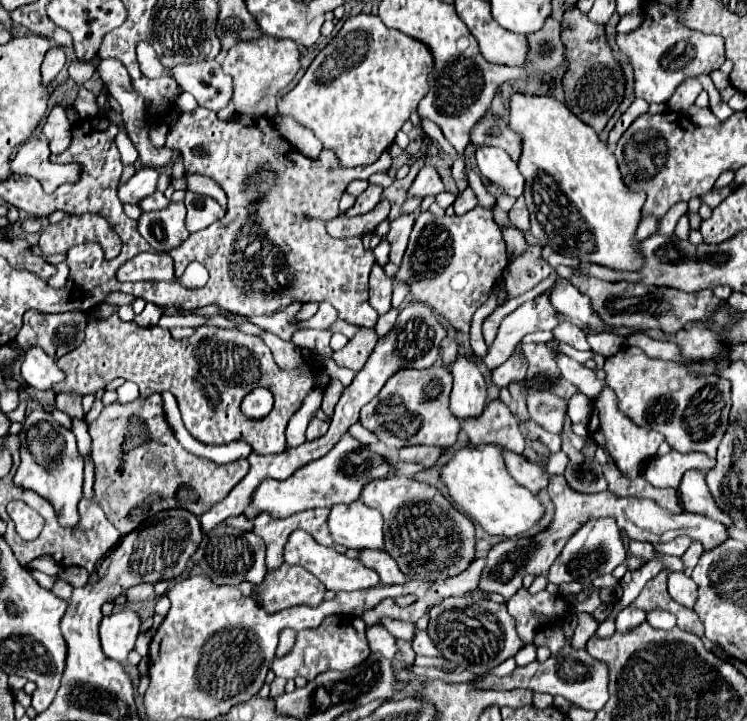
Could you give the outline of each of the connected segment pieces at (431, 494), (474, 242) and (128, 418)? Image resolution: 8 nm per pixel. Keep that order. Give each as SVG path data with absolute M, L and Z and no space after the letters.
M387 476L365 484L361 502L381 510L385 550L395 558L401 572L419 580L441 580L463 572L475 558L475 526L457 512L433 486L405 476Z
M475 206L465 216L453 214L441 218L431 212L421 212L393 282L405 282L415 302L429 306L455 330L467 334L473 312L487 300L495 280L507 264L509 258L505 254L501 228L497 228L489 210Z
M153 394L149 398L137 398L131 404L111 404L107 406L101 416L89 426L91 434L91 456L95 462L95 500L107 514L109 522L125 536L131 530L135 530L141 522L145 522L149 516L157 514L159 510L167 508L185 508L193 512L195 516L201 516L211 506L221 502L231 488L247 474L247 460L235 460L225 466L217 466L215 462L207 458L199 458L191 452L187 452L179 440L175 438L175 432L171 424L167 422L165 410L163 410L163 396Z

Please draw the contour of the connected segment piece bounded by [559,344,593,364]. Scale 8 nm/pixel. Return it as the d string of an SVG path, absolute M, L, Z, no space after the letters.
M559 344L559 352L563 352L563 354L567 354L567 356L571 356L571 358L575 358L575 360L577 360L577 362L581 362L581 364L593 358L593 352L591 352L591 350L589 350L589 352L579 352L579 350L575 350L575 348L567 346L567 344Z

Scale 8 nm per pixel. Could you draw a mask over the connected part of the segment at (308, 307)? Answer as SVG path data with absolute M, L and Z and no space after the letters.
M310 302L303 304L300 311L291 319L289 323L293 323L294 319L298 321L305 321L310 319L318 309L318 303Z

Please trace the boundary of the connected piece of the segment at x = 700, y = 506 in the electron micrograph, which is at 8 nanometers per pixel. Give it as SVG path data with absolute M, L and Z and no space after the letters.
M689 470L685 472L681 484L679 484L679 496L683 502L683 508L687 512L695 512L695 514L703 514L707 518L713 518L721 524L731 524L731 518L725 516L719 506L715 504L707 484L705 484L705 474L697 472L697 470Z

